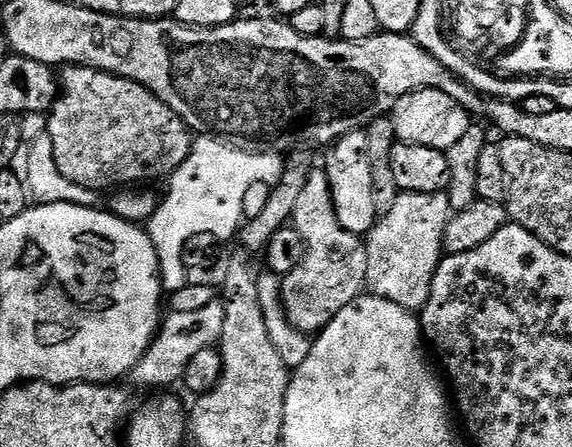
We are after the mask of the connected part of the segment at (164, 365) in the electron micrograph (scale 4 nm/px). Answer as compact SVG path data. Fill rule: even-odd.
M214 302L203 306L203 310L194 310L188 314L170 311L161 321L157 337L153 339L148 354L133 367L131 380L145 388L169 388L172 384L180 385L185 378L185 371L195 358L208 348L216 349L223 334L224 303Z

